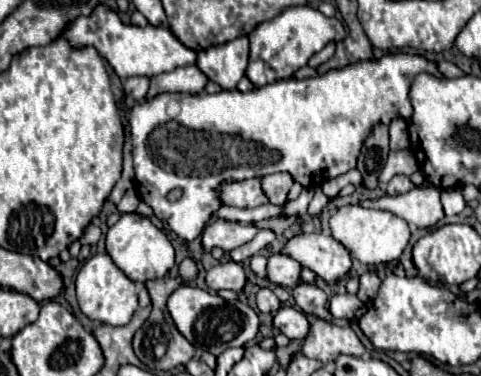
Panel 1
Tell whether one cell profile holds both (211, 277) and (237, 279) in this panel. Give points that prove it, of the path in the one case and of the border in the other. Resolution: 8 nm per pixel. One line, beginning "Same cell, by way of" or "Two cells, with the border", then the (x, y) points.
Same cell, by way of (224, 275)

